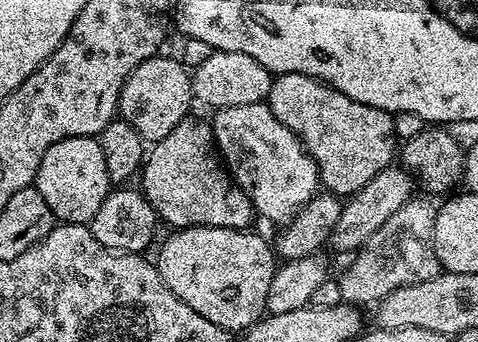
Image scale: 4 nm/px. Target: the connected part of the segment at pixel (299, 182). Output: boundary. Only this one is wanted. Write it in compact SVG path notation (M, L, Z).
M267 103L226 106L211 113L216 151L229 176L250 198L253 213L275 226L283 226L297 216L321 187L316 160L305 150L291 130L282 126Z

